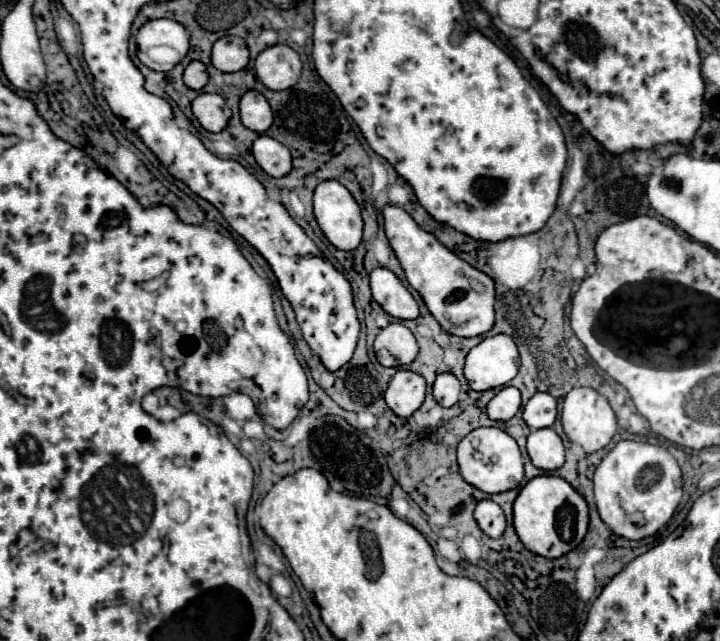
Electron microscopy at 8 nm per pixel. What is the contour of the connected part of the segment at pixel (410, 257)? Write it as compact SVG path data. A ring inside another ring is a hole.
M385 205L383 207L383 227L393 247L409 285L423 297L429 313L437 323L451 335L457 337L477 337L487 333L495 323L495 287L493 279L471 267L447 247L443 247L435 235L423 231L403 207Z

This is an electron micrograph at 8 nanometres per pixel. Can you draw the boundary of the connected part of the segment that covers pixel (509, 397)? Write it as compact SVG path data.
M503 387L487 405L487 415L493 421L509 421L521 407L521 395L515 387Z

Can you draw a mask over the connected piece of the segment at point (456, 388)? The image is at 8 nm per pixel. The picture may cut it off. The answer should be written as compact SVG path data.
M441 373L433 383L433 397L441 407L453 407L459 401L461 385L455 375Z

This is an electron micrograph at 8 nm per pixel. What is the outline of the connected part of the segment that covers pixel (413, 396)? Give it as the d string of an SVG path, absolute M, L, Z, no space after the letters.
M399 369L385 391L385 403L397 417L411 417L425 399L425 379L413 371Z

